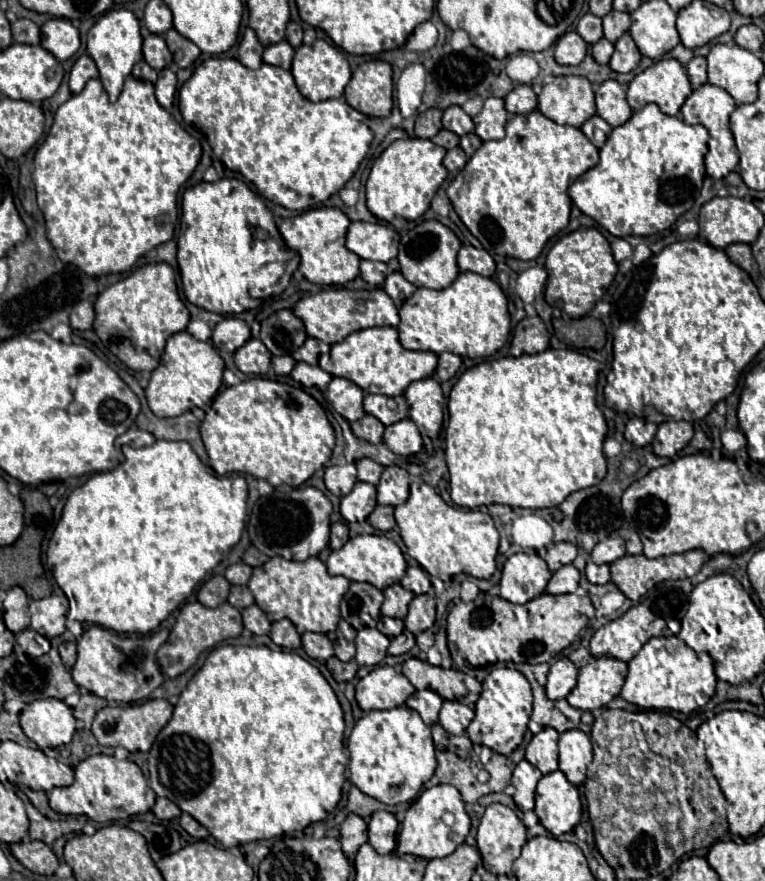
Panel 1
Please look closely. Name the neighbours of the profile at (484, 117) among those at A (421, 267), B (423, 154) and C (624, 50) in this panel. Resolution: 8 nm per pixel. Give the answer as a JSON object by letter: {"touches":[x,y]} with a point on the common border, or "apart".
{"A":"apart","B":"apart","C":"apart"}

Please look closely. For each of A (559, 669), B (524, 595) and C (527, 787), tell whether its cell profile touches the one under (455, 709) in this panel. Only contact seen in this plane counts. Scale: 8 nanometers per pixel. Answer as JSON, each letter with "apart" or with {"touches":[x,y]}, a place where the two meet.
{"A":"apart","B":"apart","C":"apart"}

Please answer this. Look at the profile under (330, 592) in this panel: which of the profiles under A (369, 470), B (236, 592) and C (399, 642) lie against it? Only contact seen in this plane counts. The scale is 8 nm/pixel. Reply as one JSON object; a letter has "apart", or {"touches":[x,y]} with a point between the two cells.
{"A":"apart","B":{"touches":[251,593]},"C":"apart"}

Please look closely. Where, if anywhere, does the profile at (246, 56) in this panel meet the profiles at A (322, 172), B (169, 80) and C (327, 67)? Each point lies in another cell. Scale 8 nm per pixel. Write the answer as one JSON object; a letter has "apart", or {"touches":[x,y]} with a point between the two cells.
{"A":{"touches":[246,65]},"B":"apart","C":"apart"}

